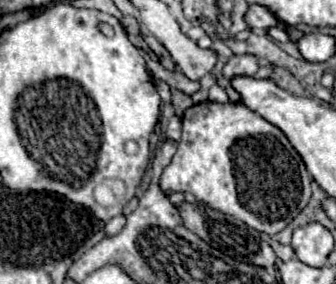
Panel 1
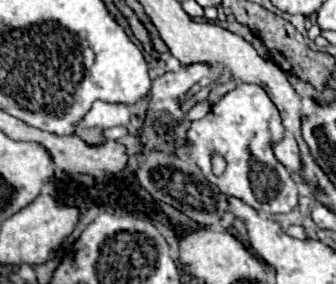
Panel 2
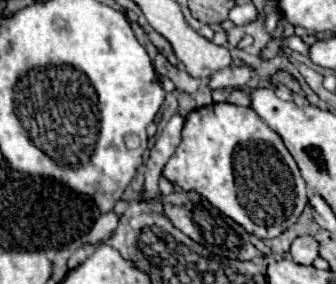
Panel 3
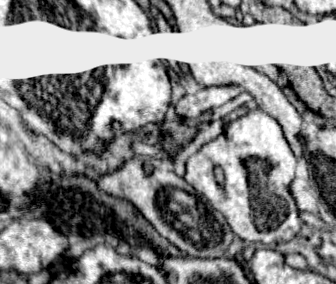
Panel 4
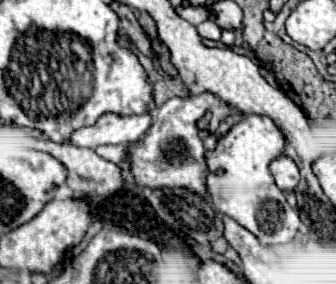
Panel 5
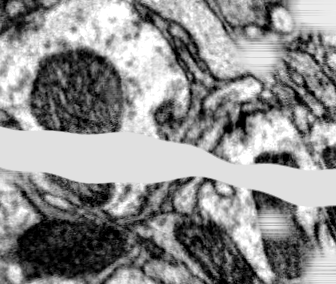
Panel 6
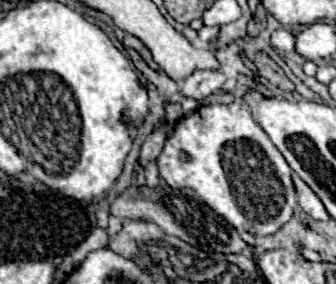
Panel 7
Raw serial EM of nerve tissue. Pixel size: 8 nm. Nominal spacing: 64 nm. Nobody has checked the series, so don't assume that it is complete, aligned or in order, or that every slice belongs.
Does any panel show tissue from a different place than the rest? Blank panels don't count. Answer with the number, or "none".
none

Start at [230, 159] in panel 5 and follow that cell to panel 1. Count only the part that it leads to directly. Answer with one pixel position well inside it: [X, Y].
[233, 160]

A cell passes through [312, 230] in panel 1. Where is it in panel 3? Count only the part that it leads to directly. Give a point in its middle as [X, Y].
[304, 250]

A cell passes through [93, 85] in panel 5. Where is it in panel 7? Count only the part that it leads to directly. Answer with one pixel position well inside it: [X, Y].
[54, 98]

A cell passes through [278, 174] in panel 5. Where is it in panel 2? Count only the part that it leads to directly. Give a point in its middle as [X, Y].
[287, 150]

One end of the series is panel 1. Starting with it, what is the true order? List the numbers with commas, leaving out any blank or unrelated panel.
1, 3, 7, 6, 4, 2, 5

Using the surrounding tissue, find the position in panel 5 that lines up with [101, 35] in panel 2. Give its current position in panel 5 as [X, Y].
[114, 53]

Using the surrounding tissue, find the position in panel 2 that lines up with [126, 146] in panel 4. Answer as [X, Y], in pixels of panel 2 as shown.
[115, 132]

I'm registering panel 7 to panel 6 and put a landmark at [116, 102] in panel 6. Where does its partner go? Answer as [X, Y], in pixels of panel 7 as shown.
[73, 107]

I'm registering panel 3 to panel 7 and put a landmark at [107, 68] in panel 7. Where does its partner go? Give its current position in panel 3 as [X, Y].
[128, 60]

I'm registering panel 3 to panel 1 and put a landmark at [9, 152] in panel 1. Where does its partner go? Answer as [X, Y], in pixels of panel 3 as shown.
[8, 140]

